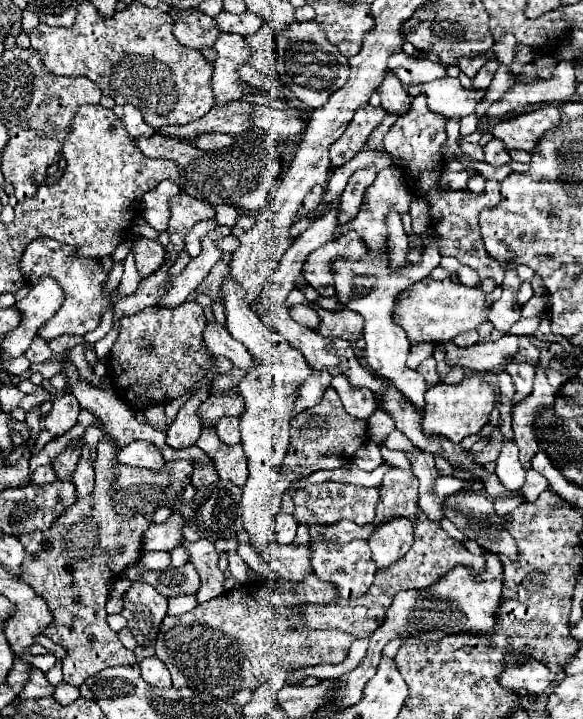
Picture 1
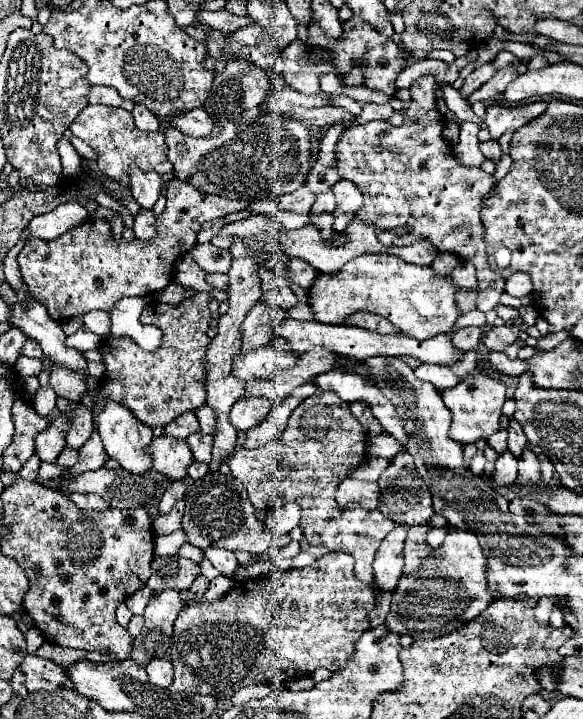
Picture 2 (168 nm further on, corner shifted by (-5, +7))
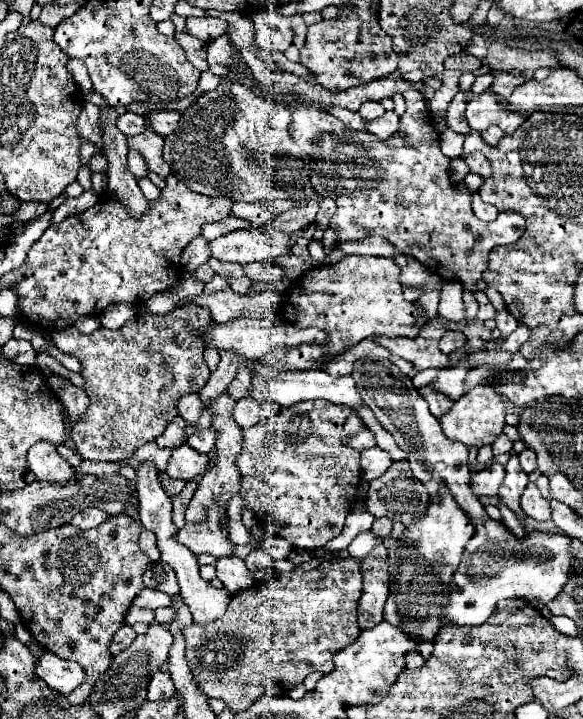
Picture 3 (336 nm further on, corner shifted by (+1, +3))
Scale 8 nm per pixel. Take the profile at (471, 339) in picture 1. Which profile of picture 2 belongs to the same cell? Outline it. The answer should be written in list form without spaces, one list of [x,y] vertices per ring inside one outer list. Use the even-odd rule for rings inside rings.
[[[465,327],[465,329],[459,329],[457,333],[453,333],[453,345],[457,349],[463,349],[463,351],[469,351],[469,349],[475,349],[481,341],[481,329],[479,327]]]

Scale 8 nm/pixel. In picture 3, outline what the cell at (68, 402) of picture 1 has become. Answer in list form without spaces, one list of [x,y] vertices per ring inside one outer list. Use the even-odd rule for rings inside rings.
[[[37,441],[27,453],[27,463],[39,481],[65,483],[75,475],[71,465],[63,461],[63,457],[59,457],[57,445],[49,441]]]

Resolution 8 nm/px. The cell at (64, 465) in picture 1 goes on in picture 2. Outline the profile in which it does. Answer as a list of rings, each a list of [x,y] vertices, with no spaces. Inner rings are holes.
[[[63,397],[57,398],[56,408],[71,419],[69,431],[67,431],[67,445],[81,449],[87,443],[87,439],[91,437],[91,429],[93,429],[91,409],[85,407],[83,403],[73,403]]]

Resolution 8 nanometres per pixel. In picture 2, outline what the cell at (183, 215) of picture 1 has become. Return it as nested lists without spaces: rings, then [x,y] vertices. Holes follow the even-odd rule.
[[[177,177],[167,183],[167,207],[157,217],[157,235],[151,241],[115,241],[111,223],[85,221],[53,241],[31,239],[17,256],[23,283],[45,307],[51,319],[63,321],[93,309],[111,311],[123,297],[145,297],[167,287],[175,263],[195,247],[201,223],[247,209],[247,201],[231,201],[203,193]]]

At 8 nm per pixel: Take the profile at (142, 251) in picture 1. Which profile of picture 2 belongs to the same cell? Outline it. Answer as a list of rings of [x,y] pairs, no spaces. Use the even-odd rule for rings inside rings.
[[[139,209],[139,213],[135,215],[135,221],[133,221],[133,233],[139,241],[147,241],[147,239],[155,237],[157,229],[155,229],[153,209]]]

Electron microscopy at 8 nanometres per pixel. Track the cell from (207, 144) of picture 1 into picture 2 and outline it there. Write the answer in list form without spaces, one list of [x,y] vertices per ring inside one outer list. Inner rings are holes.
[[[191,109],[187,113],[179,113],[171,119],[171,125],[185,135],[191,137],[205,137],[213,129],[213,121],[205,109]]]

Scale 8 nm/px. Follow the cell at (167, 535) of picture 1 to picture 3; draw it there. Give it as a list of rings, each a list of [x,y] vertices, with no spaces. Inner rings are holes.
[[[187,481],[185,489],[177,497],[173,497],[173,523],[177,527],[185,525],[185,509],[187,509],[187,505],[189,505],[195,489],[197,489],[197,483],[195,481]]]

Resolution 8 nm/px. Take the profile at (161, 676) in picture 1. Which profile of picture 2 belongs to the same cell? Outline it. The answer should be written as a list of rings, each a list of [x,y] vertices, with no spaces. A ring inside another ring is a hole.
[[[155,659],[147,665],[149,683],[167,689],[173,683],[173,665],[167,659]]]

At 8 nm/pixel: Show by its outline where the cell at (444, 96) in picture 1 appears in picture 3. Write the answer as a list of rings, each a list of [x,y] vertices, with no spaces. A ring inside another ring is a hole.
[[[491,71],[491,75],[493,75],[493,83],[489,91],[499,95],[501,99],[507,99],[517,85],[525,83],[521,71]]]

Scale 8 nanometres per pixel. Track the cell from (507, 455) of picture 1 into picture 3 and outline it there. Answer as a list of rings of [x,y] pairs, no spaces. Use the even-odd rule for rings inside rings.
[[[501,463],[491,465],[471,477],[471,489],[475,495],[497,495],[501,483],[505,479],[505,467]]]

